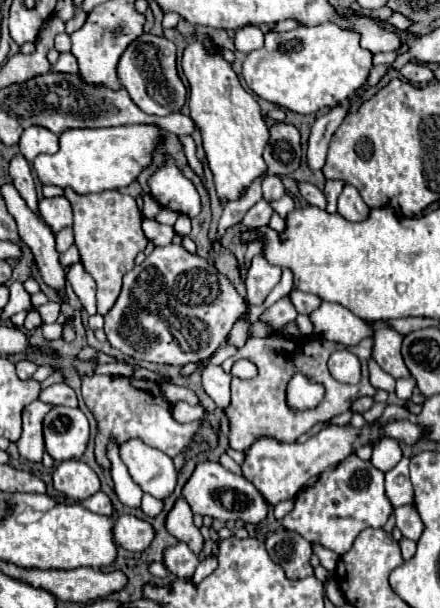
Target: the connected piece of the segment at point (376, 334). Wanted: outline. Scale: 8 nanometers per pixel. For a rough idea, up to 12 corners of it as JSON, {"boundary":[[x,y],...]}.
{"boundary":[[373,322],[373,358],[393,378],[409,376],[403,336]]}

